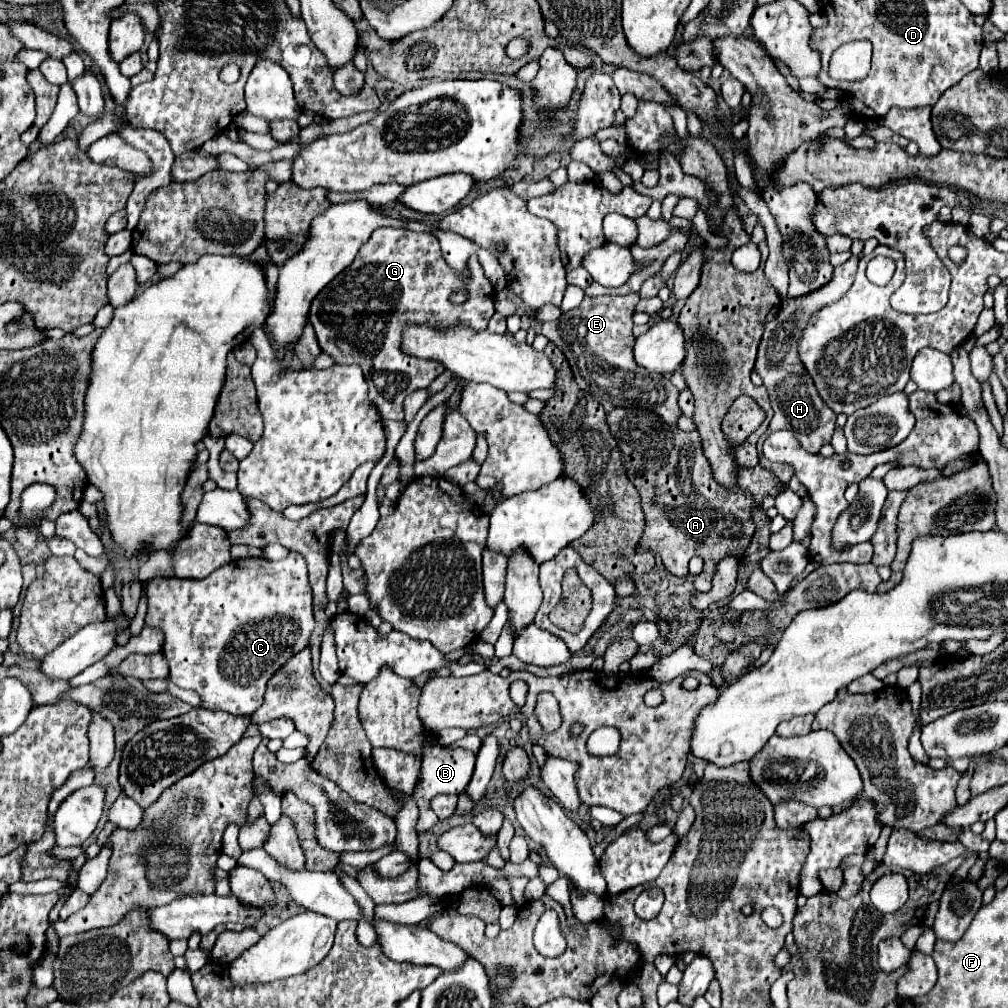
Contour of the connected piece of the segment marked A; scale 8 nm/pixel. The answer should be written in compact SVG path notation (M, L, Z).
M616 407L606 415L608 427L612 435L618 441L620 453L622 453L622 465L628 473L628 479L634 483L642 497L642 511L644 511L644 533L638 541L638 547L644 547L656 555L660 555L662 565L668 573L674 577L686 577L688 573L688 561L694 555L700 555L704 559L704 571L696 577L696 591L710 591L712 589L712 577L716 575L716 565L724 557L736 557L738 561L744 561L746 549L752 541L752 535L756 531L756 525L752 521L752 509L762 509L764 497L776 497L776 485L780 479L760 465L752 469L740 469L740 489L724 489L714 477L712 467L708 465L704 453L702 453L702 441L696 431L682 431L676 425L668 425L662 421L660 415L646 409L624 409Z

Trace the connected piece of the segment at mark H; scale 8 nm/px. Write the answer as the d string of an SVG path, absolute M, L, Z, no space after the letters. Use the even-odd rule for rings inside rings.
M852 255L846 263L834 267L834 277L828 285L824 285L818 291L812 291L804 297L788 301L786 305L780 307L778 315L766 325L764 337L760 341L760 353L758 353L758 359L756 359L756 371L764 379L764 387L770 393L770 403L772 403L772 409L774 409L774 417L770 421L768 431L758 439L758 449L762 449L764 439L772 431L780 431L780 429L792 431L798 437L800 445L810 453L818 453L824 443L830 443L830 437L836 429L836 415L828 409L828 405L824 405L824 401L820 399L808 371L800 363L798 339L800 339L800 333L806 327L808 319L812 317L812 313L816 313L818 309L834 303L836 299L840 299L852 287L856 267L858 267L858 257Z

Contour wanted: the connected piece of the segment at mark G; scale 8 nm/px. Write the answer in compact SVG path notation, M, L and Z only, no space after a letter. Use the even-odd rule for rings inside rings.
M384 227L376 229L358 251L354 263L314 297L308 321L312 319L322 353L328 353L334 363L350 361L360 365L368 383L370 401L377 405L383 420L404 420L404 397L414 389L426 389L444 371L436 361L402 353L398 345L404 325L428 323L448 327L468 323L476 331L488 327L494 315L494 289L484 277L476 255L468 259L468 271L470 281L450 271L436 235ZM462 287L470 293L470 299L464 305L452 305L450 295ZM394 393L399 394L390 399ZM383 405L387 407L385 414Z

